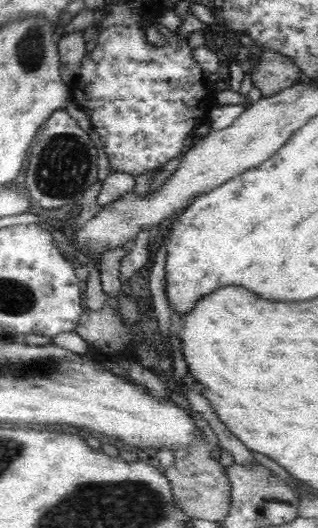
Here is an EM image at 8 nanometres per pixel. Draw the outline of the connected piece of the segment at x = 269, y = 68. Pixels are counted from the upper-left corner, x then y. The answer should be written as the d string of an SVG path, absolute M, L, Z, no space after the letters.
M270 49L260 54L251 78L262 96L268 97L291 87L300 78L300 70L292 58Z

